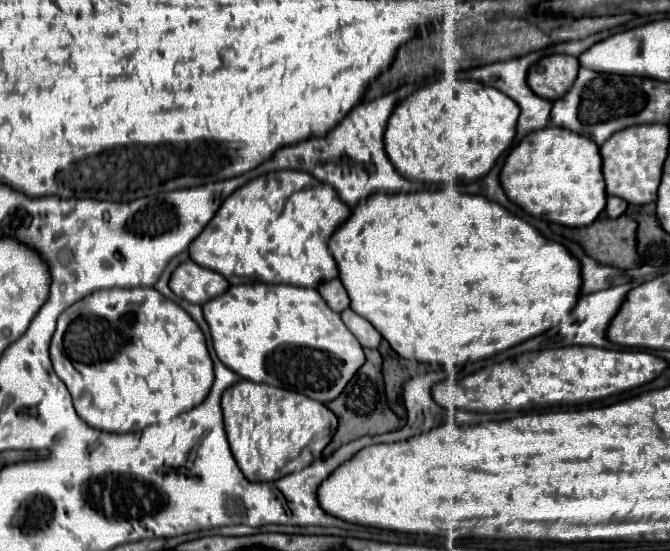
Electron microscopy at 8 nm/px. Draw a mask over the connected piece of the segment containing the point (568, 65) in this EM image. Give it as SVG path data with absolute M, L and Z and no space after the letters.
M550 54L540 58L528 70L528 86L546 100L558 100L576 80L578 58L566 54Z

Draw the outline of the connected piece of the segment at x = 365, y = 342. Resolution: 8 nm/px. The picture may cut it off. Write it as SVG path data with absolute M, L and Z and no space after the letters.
M346 308L342 314L340 314L342 322L348 326L348 330L356 336L356 340L364 346L364 348L378 348L382 336L380 332L362 316L358 316L354 310Z

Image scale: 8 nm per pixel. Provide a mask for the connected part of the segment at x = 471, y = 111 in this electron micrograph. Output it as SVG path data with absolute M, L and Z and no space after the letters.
M436 80L404 98L392 112L384 146L394 168L408 180L478 180L512 146L520 108L504 92L474 80Z

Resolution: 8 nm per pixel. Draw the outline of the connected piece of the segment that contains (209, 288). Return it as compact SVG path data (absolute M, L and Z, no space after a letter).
M186 260L172 272L170 290L192 304L204 304L220 296L220 292L226 292L228 282L214 270L206 270L196 262Z

